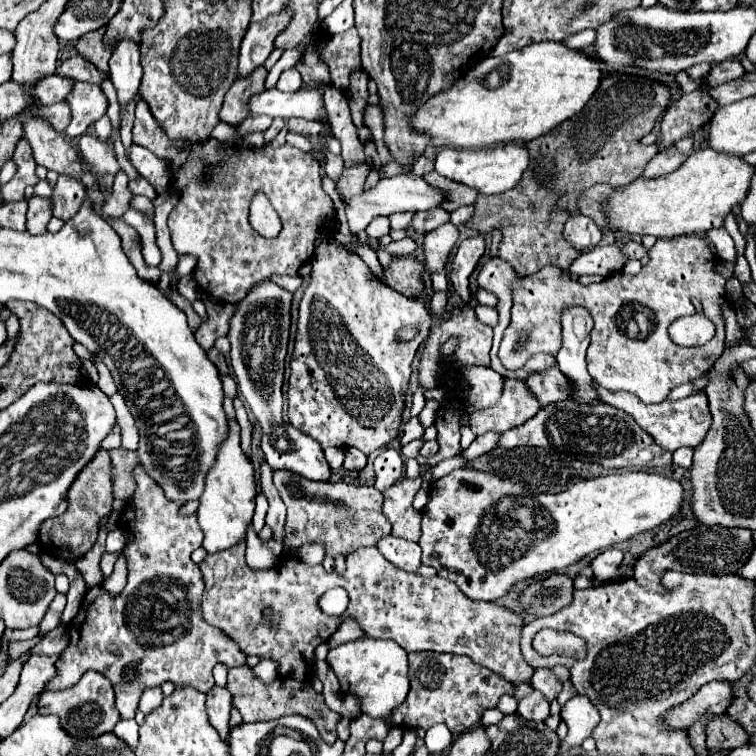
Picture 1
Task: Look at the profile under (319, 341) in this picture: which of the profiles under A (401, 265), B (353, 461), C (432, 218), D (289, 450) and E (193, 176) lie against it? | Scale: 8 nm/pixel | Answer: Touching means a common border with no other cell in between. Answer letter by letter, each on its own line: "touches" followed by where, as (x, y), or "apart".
A: touches (395, 289)
B: touches (358, 449)
C: apart
D: touches (306, 434)
E: touches (316, 244)

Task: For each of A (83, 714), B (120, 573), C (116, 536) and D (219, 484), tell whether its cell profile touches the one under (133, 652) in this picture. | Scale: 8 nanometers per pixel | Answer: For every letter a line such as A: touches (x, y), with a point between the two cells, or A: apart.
A: touches (81, 677)
B: touches (126, 579)
C: touches (125, 536)
D: touches (199, 528)

